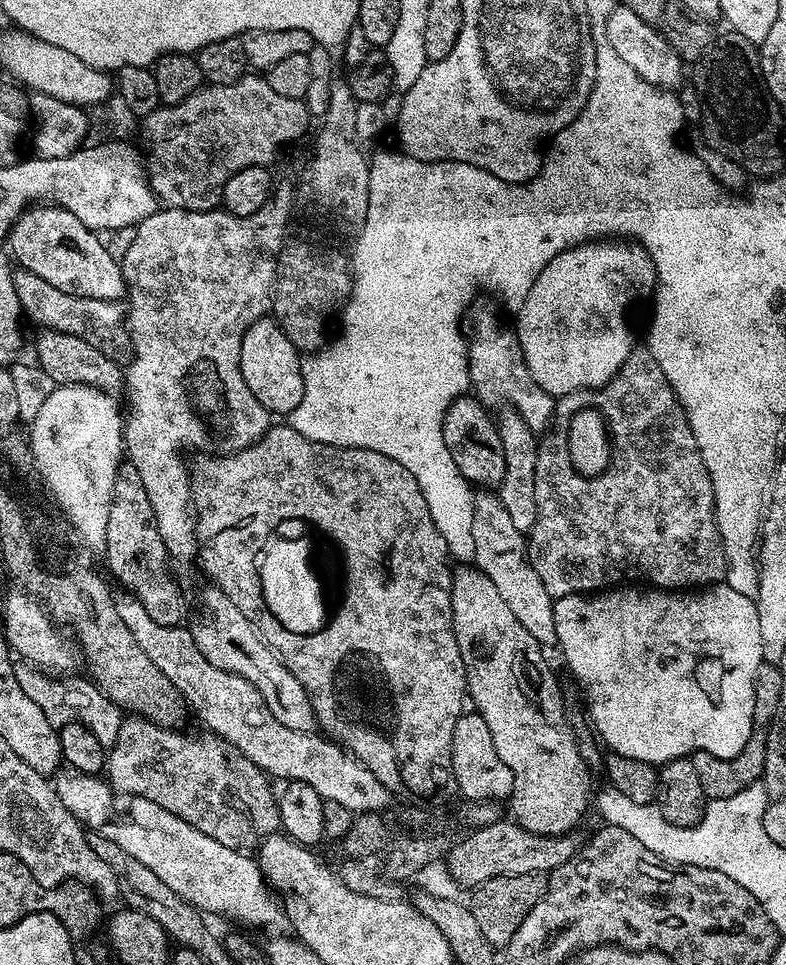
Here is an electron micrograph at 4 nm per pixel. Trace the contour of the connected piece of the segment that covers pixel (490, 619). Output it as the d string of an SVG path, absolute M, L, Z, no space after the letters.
M460 566L452 573L452 629L466 670L471 707L480 713L486 726L490 726L494 750L498 750L498 758L502 758L514 774L510 805L515 822L536 835L571 833L579 826L584 811L590 808L592 780L588 777L589 765L580 753L581 745L576 744L576 736L572 733L574 728L568 718L565 697L560 697L559 686L544 676L545 653L540 644L534 642L523 629L522 622L514 618L494 582L475 566Z

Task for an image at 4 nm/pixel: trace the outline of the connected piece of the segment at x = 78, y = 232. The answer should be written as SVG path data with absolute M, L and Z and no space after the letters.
M32 206L16 219L14 226L8 231L6 243L9 244L7 247L10 249L11 259L15 263L17 260L23 271L38 274L38 278L50 282L50 286L54 286L66 294L116 302L126 292L120 260L117 257L112 257L108 253L107 246L96 236L99 235L82 222L78 222L78 218L74 218L74 214L70 214L70 210L55 206Z

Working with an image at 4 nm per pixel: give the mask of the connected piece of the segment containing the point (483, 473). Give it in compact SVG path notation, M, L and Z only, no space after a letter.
M462 395L448 407L442 422L442 442L446 442L446 450L450 450L450 458L454 458L454 466L458 466L464 480L488 490L499 489L506 474L506 454L502 454L500 429L493 413L475 395Z

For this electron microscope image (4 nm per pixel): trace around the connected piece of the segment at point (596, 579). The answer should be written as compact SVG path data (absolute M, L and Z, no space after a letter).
M636 350L620 367L619 374L599 391L600 404L604 404L600 412L608 412L612 432L616 432L616 460L612 460L608 476L600 476L600 481L595 482L582 481L579 471L569 465L570 454L564 452L568 425L577 412L584 410L584 391L571 392L555 401L554 423L536 449L536 521L527 545L528 561L542 578L542 586L553 598L559 598L595 594L625 582L647 582L661 590L699 590L721 583L726 565L724 544L716 525L712 479L702 462L684 407L677 402L670 382L666 382L666 374L662 374L651 352Z

